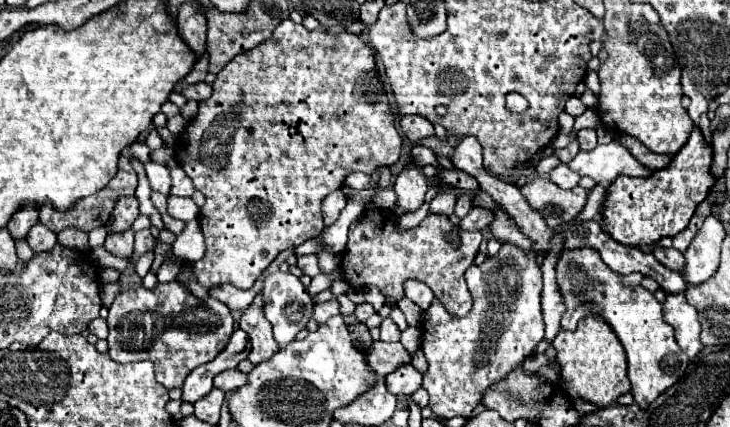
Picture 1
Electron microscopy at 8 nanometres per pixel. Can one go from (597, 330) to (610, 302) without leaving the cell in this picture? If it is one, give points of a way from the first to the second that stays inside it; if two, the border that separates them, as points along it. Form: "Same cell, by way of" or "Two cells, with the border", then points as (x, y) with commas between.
Two cells, with the border (561, 330), (574, 332), (577, 330), (579, 322), (589, 316), (596, 316), (606, 321), (624, 348), (625, 356), (627, 357), (628, 376)

